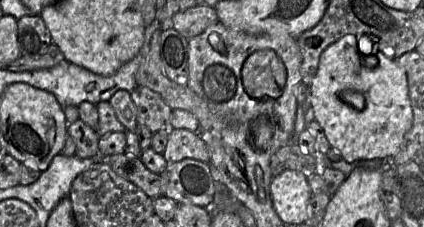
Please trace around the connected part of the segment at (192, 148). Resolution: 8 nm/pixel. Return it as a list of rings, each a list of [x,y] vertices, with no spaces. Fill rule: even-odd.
[[[170,129],[168,142],[163,152],[168,163],[186,158],[210,163],[210,152],[198,133],[187,129]]]

